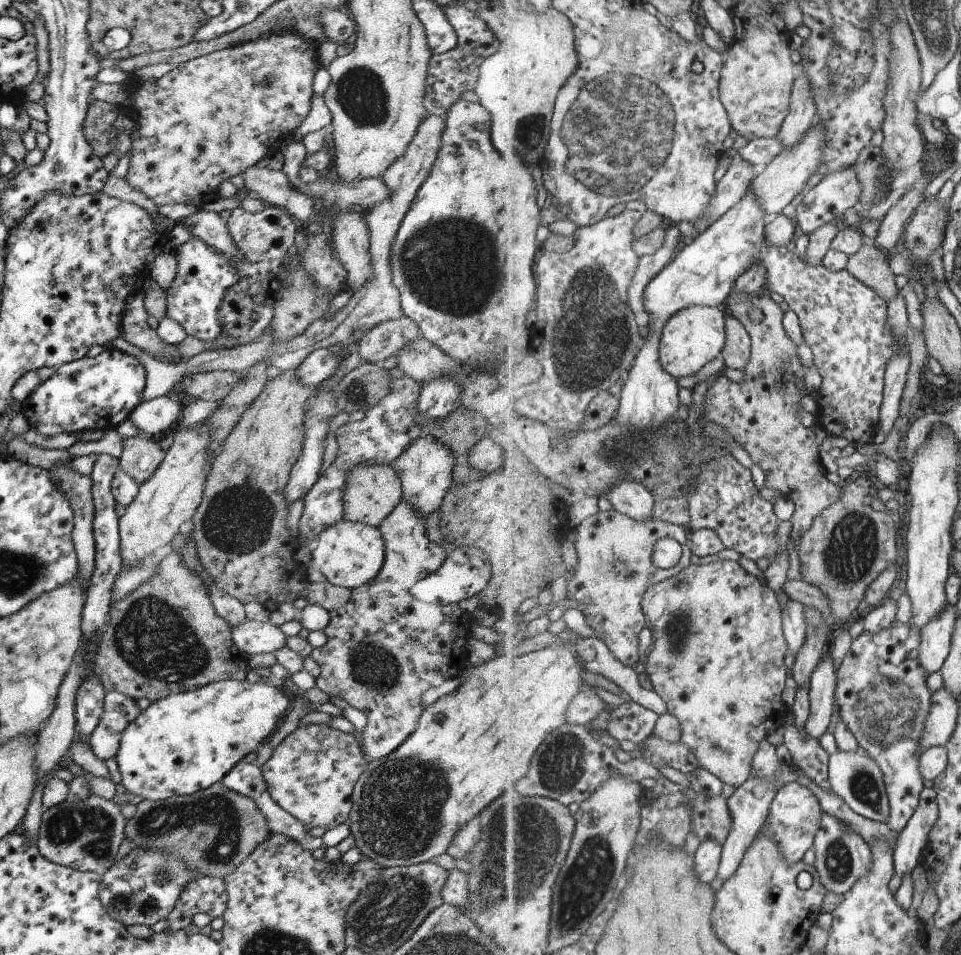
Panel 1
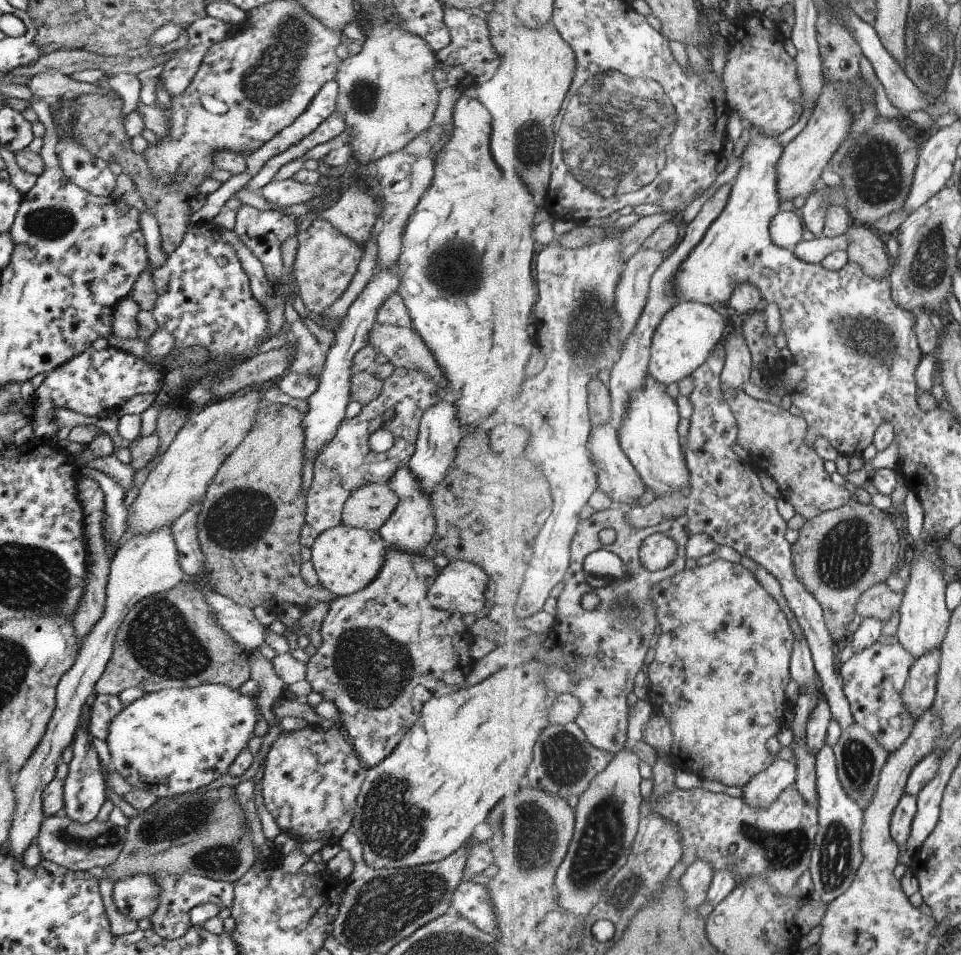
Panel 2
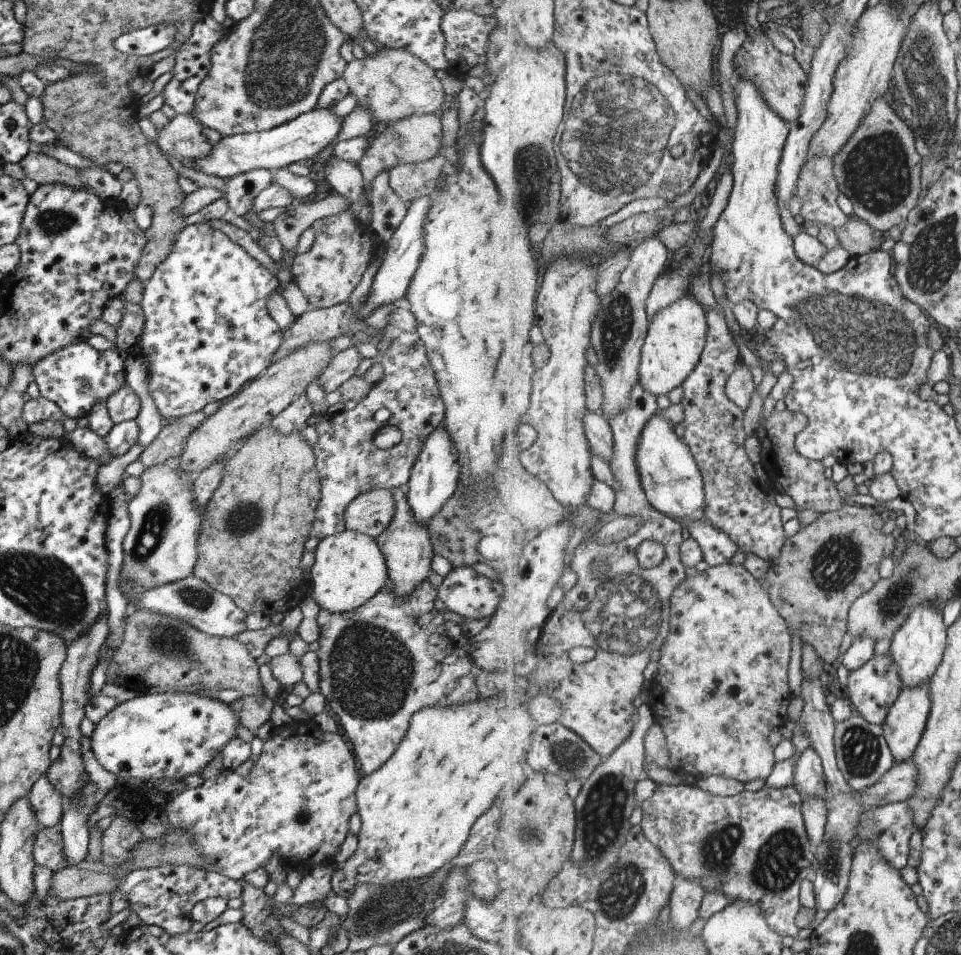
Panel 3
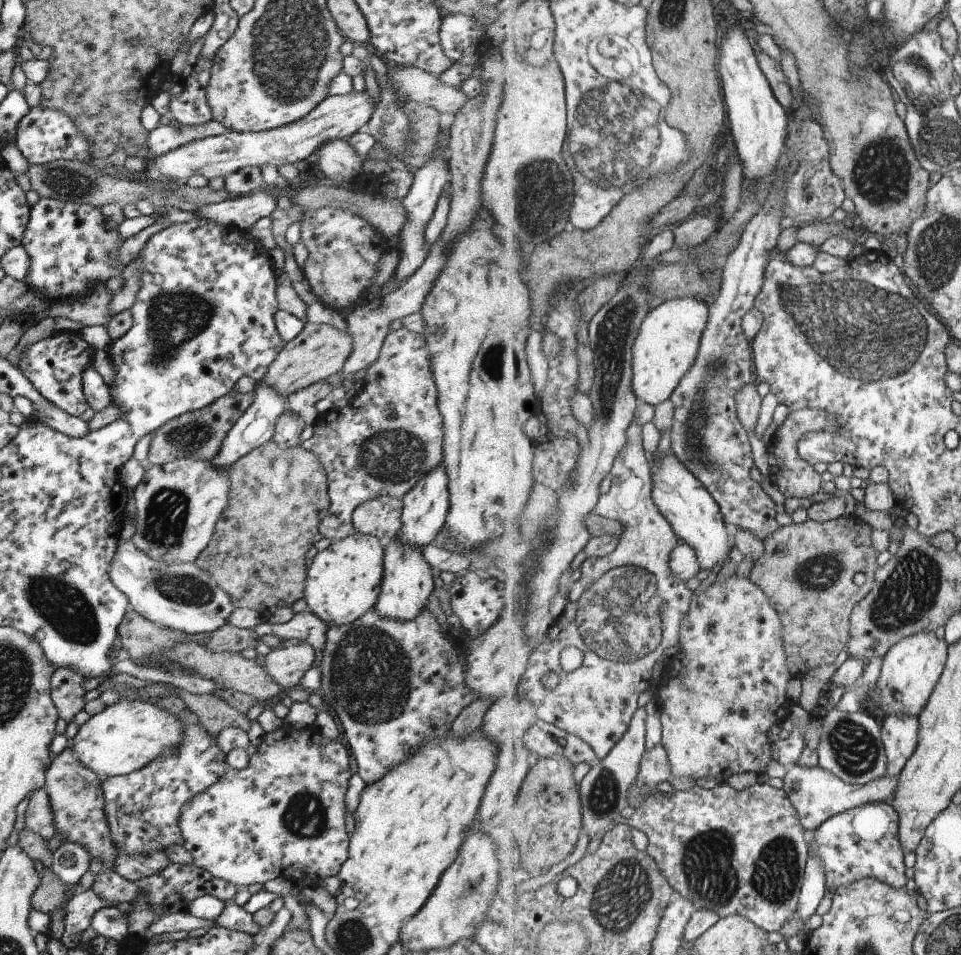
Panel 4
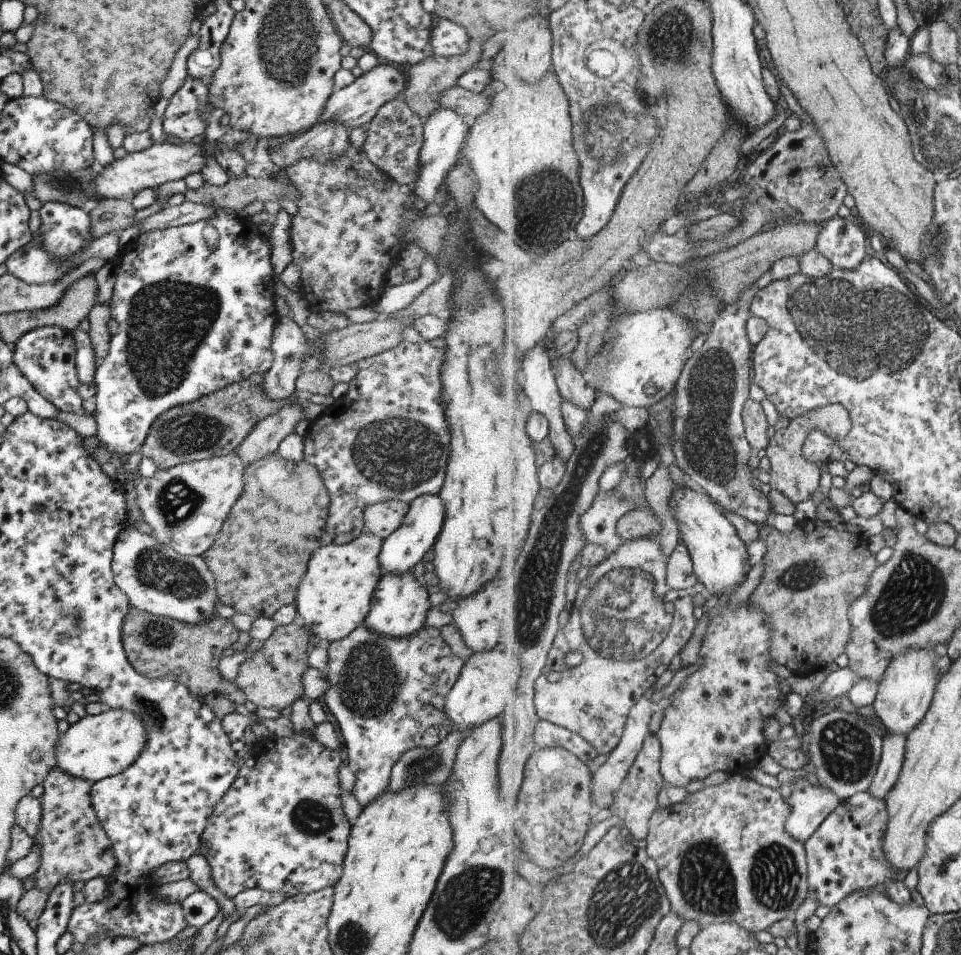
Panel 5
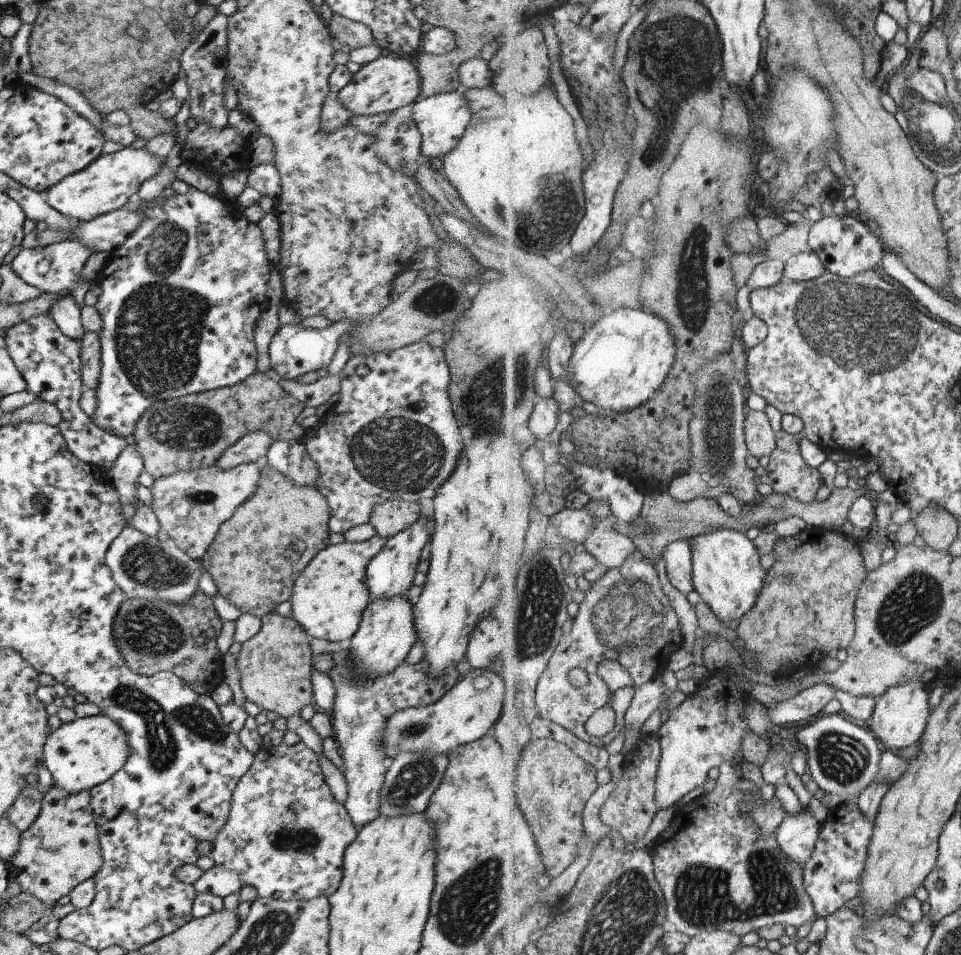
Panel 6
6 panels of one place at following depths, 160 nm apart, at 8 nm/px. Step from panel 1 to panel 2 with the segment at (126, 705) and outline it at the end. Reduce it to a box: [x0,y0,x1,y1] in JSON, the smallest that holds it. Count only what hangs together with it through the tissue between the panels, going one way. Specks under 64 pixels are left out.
[88,694,122,740]

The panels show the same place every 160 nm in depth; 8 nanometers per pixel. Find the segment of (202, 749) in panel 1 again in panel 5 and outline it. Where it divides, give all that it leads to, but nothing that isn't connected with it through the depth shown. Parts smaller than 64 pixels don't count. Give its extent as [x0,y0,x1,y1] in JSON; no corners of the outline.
[54,709,147,784]

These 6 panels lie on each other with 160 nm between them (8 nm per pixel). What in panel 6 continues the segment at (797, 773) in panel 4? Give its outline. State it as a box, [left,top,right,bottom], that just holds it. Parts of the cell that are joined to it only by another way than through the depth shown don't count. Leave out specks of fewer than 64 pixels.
[776,807,823,868]

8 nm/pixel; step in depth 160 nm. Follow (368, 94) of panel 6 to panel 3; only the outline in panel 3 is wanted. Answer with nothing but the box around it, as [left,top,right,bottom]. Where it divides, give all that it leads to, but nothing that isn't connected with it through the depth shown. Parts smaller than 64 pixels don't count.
[193,108,342,179]

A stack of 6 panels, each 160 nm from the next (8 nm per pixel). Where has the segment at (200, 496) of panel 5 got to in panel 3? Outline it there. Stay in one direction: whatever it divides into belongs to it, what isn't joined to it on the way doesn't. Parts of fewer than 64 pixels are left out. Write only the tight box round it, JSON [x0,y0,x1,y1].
[120,463,203,593]

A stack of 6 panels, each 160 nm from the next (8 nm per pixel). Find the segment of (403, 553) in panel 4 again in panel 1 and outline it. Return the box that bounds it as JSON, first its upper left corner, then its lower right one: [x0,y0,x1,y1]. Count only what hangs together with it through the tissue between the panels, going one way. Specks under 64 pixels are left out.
[391,433,458,520]

